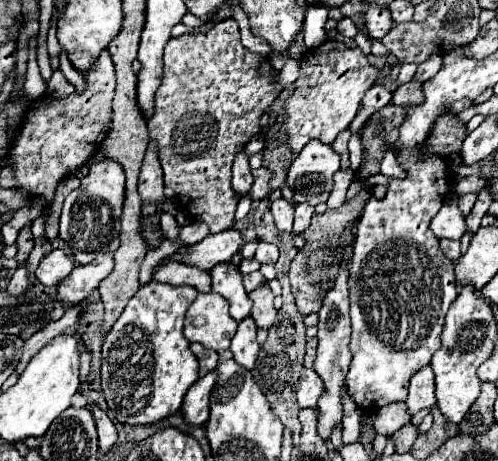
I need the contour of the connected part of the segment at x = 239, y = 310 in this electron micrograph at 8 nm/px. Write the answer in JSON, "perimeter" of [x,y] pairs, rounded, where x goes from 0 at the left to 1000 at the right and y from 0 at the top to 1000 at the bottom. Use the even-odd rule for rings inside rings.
{"perimeter":[[[446,568],[422,586],[422,599],[426,599],[426,633],[458,651],[462,681],[470,685],[470,694],[482,698],[486,690],[494,690],[502,681],[506,659],[490,629],[482,581],[470,577],[466,568]]]}

